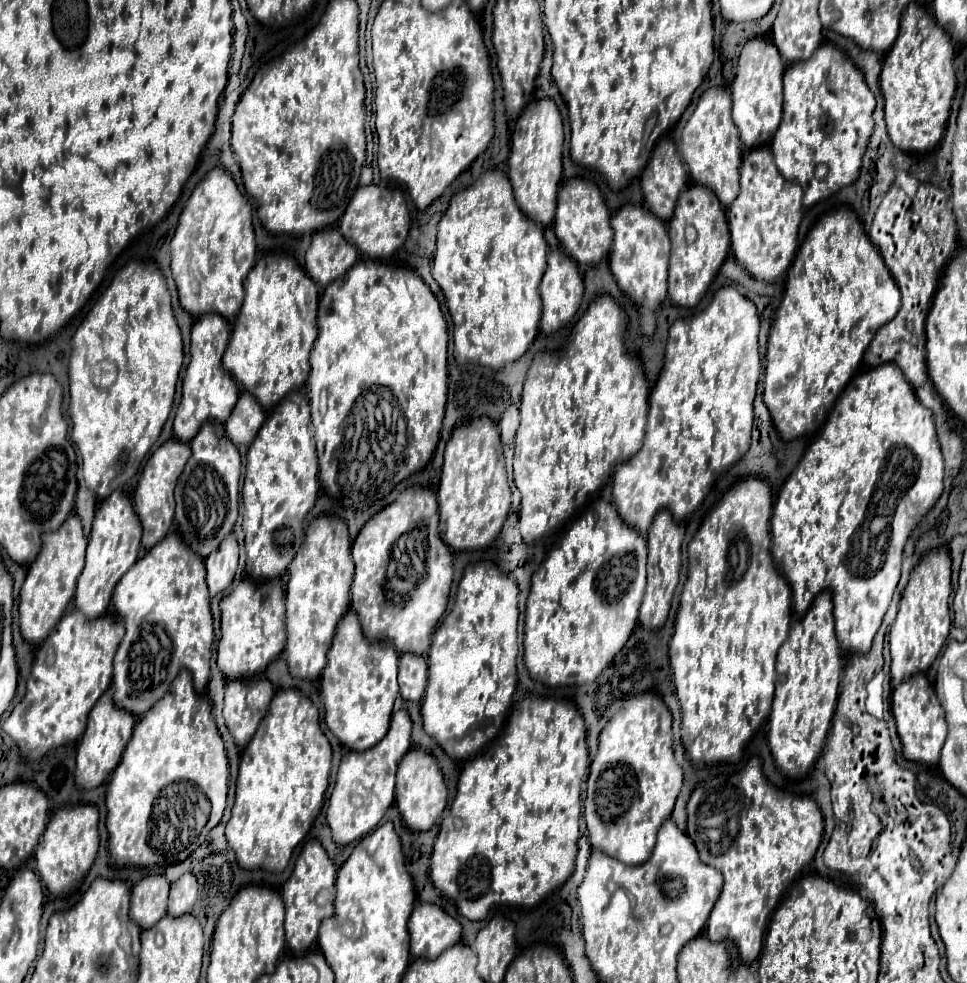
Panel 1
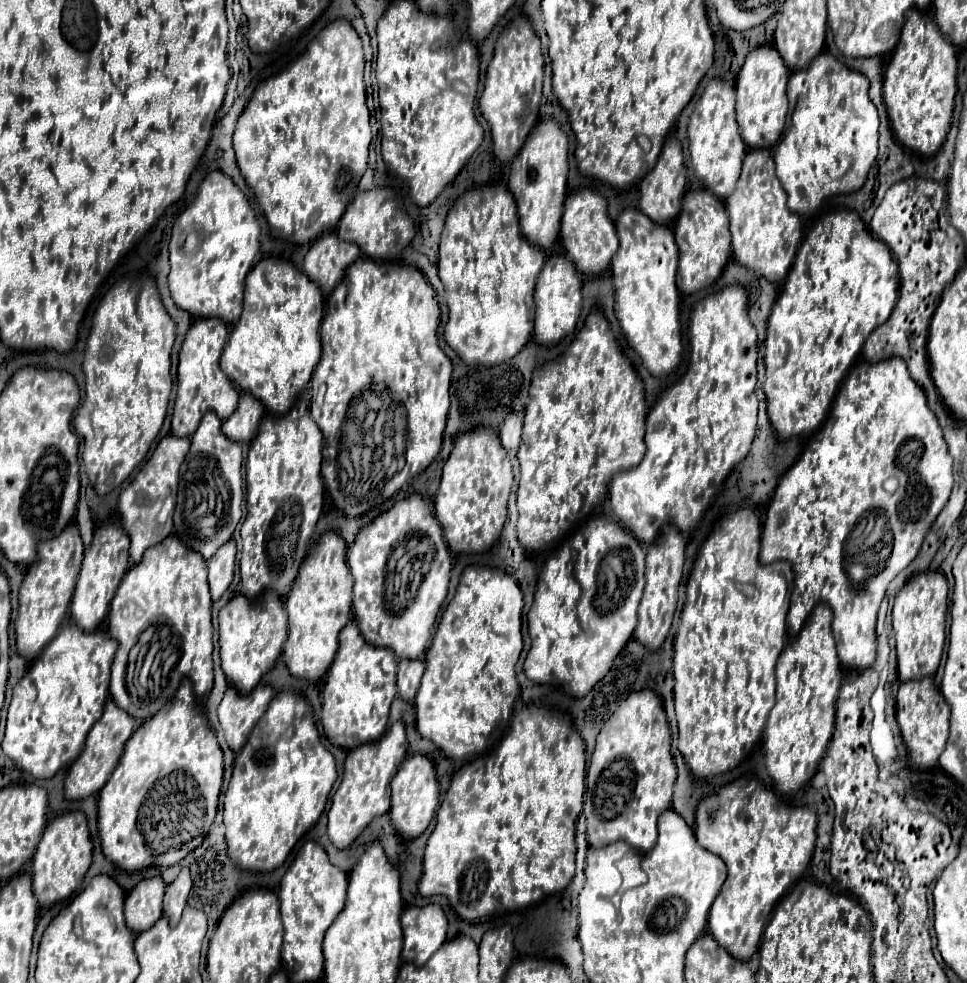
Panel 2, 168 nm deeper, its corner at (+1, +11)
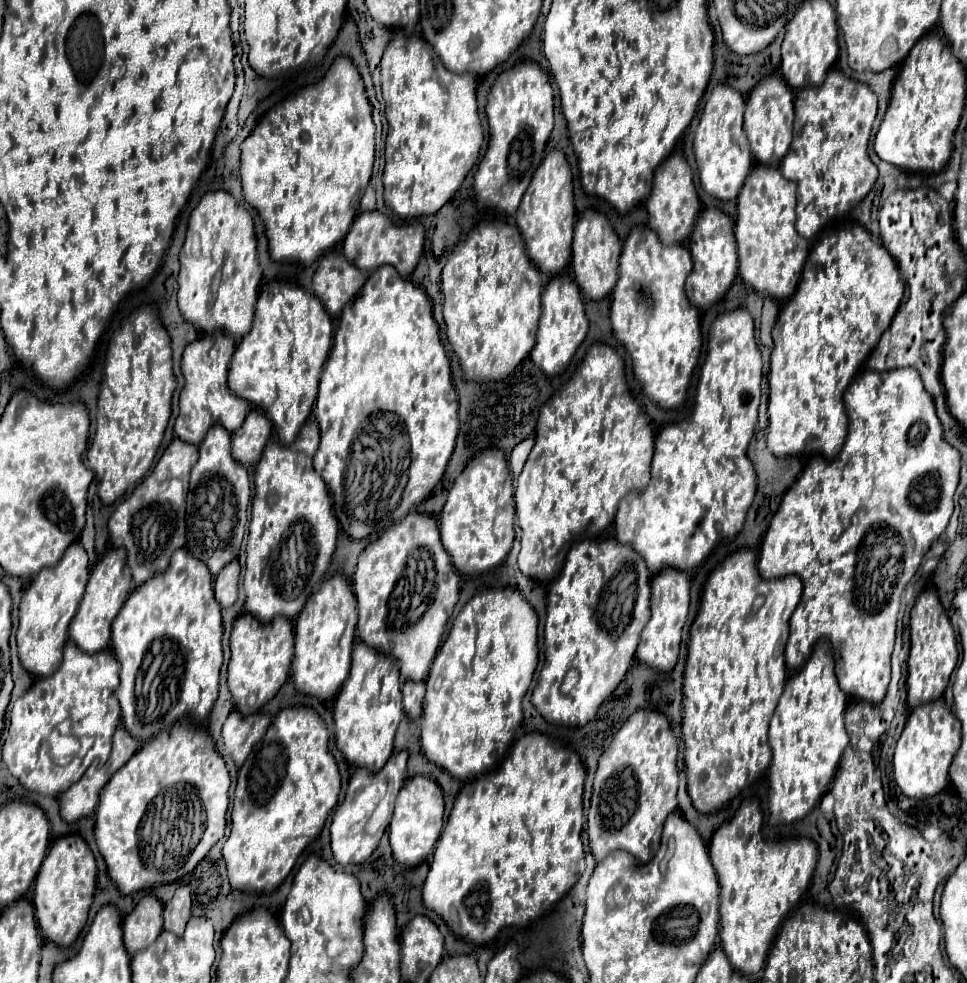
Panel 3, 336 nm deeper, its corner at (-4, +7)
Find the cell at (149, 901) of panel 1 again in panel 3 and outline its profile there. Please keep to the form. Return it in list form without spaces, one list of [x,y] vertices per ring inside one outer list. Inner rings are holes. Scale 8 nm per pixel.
[[[148,895],[140,899],[130,915],[124,917],[124,945],[130,955],[150,947],[156,941],[162,931],[162,909],[162,903],[154,895]]]

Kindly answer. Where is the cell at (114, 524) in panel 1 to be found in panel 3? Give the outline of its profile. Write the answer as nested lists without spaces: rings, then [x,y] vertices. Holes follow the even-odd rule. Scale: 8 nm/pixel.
[[[110,549],[102,561],[96,563],[96,567],[90,573],[84,599],[76,611],[76,617],[70,623],[70,639],[80,645],[84,653],[98,653],[100,649],[106,649],[110,645],[110,627],[114,617],[118,615],[120,607],[128,599],[130,591],[134,589],[130,569],[126,567],[126,553],[124,549]]]

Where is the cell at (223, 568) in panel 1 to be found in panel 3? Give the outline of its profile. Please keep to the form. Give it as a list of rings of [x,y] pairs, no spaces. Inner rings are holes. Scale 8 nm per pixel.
[[[234,559],[216,577],[214,595],[222,607],[230,607],[238,599],[238,575],[240,575],[240,563],[238,563],[238,559]]]

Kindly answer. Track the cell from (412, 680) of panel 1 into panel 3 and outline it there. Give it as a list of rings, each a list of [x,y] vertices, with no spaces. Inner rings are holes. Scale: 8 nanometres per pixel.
[[[406,681],[402,685],[404,711],[406,711],[408,719],[418,719],[422,715],[424,693],[426,693],[426,683],[424,681]]]

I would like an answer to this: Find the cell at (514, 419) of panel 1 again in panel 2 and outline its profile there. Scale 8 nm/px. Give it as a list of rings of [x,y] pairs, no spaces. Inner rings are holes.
[[[511,413],[511,417],[507,417],[503,427],[499,429],[501,445],[507,451],[517,451],[521,441],[521,427],[523,427],[523,413]]]

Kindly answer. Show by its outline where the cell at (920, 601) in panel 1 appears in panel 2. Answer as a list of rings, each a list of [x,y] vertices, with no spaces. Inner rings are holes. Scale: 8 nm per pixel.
[[[943,571],[917,573],[897,593],[893,603],[893,635],[897,649],[897,673],[901,681],[921,679],[937,671],[945,643],[947,595],[949,583]]]

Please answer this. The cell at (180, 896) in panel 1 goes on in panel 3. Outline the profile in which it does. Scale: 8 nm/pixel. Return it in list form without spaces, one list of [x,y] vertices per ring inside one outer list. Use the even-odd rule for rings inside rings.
[[[180,885],[170,903],[164,905],[164,929],[174,933],[176,937],[184,935],[184,927],[190,919],[192,895],[188,885]]]

